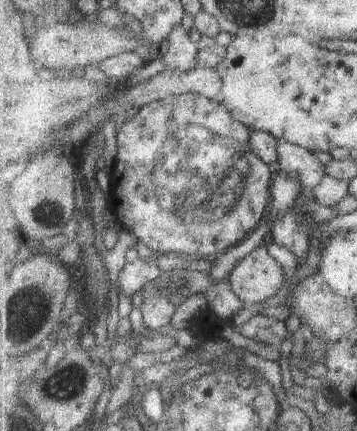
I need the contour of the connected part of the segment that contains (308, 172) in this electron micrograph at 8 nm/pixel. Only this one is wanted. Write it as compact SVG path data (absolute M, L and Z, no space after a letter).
M279 140L280 161L278 168L298 175L302 187L313 191L328 176L327 165L316 156L300 145L288 143L286 140Z

